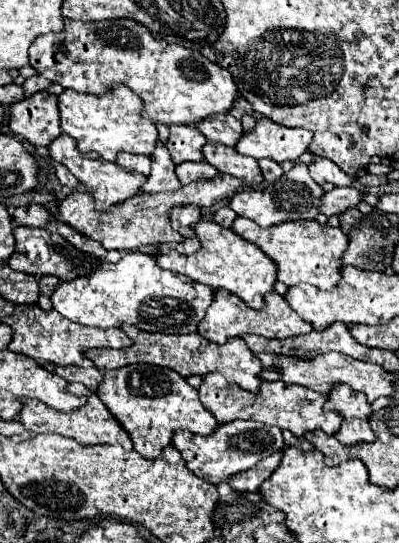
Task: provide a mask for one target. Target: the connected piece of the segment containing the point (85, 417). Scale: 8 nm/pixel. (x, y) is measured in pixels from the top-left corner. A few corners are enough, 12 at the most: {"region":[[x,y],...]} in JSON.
{"region":[[95,392],[77,412],[57,412],[25,400],[17,420],[25,430],[55,432],[83,446],[121,444],[133,450],[129,434]]}

